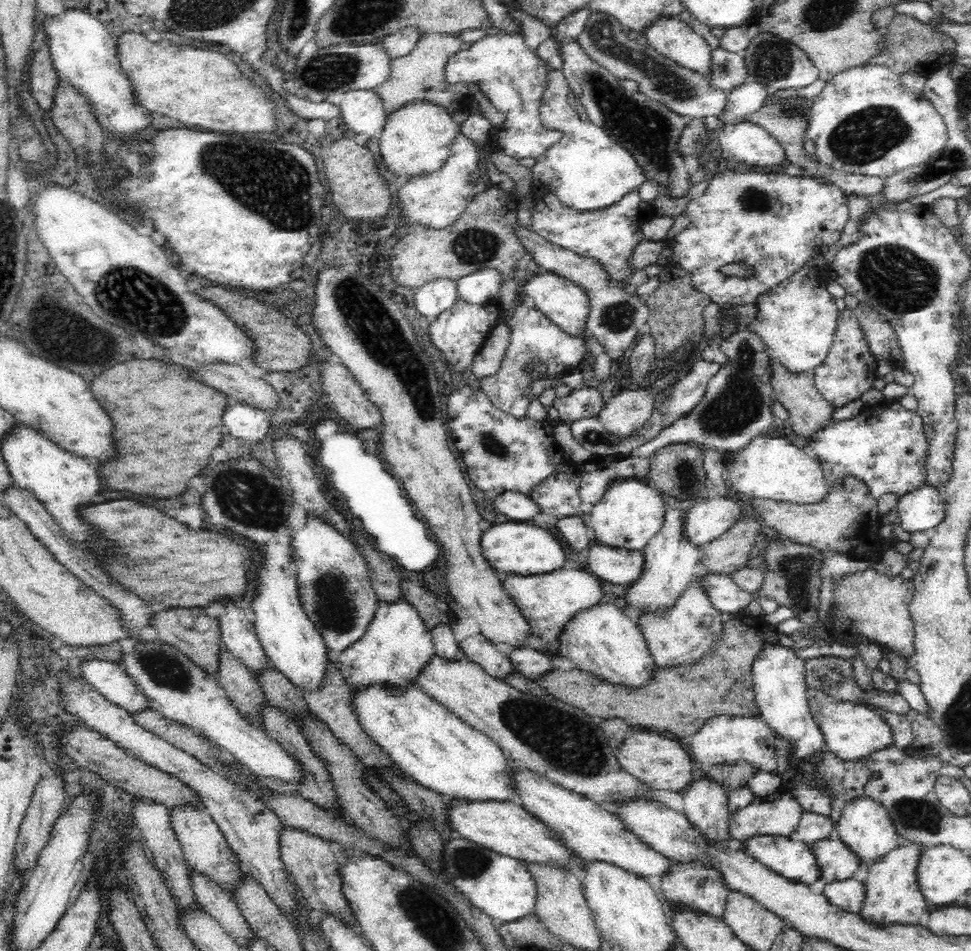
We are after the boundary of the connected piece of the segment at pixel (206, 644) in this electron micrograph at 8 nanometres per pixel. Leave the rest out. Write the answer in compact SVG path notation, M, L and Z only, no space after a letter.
M161 608L157 614L152 616L150 624L156 632L157 639L176 647L200 670L215 680L218 679L220 676L220 650L224 647L221 640L222 633L218 618L209 616L206 608Z

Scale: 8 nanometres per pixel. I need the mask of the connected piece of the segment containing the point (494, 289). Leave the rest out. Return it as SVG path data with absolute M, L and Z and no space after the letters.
M482 266L482 270L464 275L457 280L458 296L471 303L493 302L505 278L498 269Z

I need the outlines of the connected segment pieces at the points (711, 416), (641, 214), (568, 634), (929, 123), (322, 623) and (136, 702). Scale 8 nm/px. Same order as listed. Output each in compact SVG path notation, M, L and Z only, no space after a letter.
M743 325L730 336L722 338L720 350L728 357L728 362L718 370L707 383L703 400L682 420L676 420L659 432L654 438L634 448L630 458L650 458L658 449L670 444L689 443L693 447L702 444L724 454L738 452L752 438L768 435L772 426L772 368L767 346L762 338L747 325Z
M637 190L625 194L616 204L596 212L577 213L566 208L554 194L544 192L534 204L531 229L540 238L582 256L590 255L608 268L612 281L624 281L636 270L631 270L631 258L642 238L642 225L654 216L652 202L640 199Z
M593 604L567 618L557 634L556 654L568 658L575 668L590 672L613 683L631 687L643 685L656 668L636 617L634 605L618 608L614 604Z
M876 61L835 74L825 81L825 87L811 102L814 102L810 106L812 119L806 138L814 142L818 161L832 165L834 170L886 178L897 170L928 162L948 142L947 125L934 105L924 95L907 89L900 82L899 74Z
M307 514L304 528L295 533L294 558L297 585L306 615L320 631L329 650L344 652L366 634L379 610L379 596L369 578L362 552L323 520Z
M94 660L80 667L88 684L94 685L104 698L125 708L129 713L151 708L150 699L144 691L140 691L138 683L128 674L123 664Z

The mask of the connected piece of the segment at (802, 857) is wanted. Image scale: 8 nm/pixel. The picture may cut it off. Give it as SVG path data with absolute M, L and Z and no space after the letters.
M767 835L752 838L741 847L784 878L807 885L822 880L822 870L808 843Z

